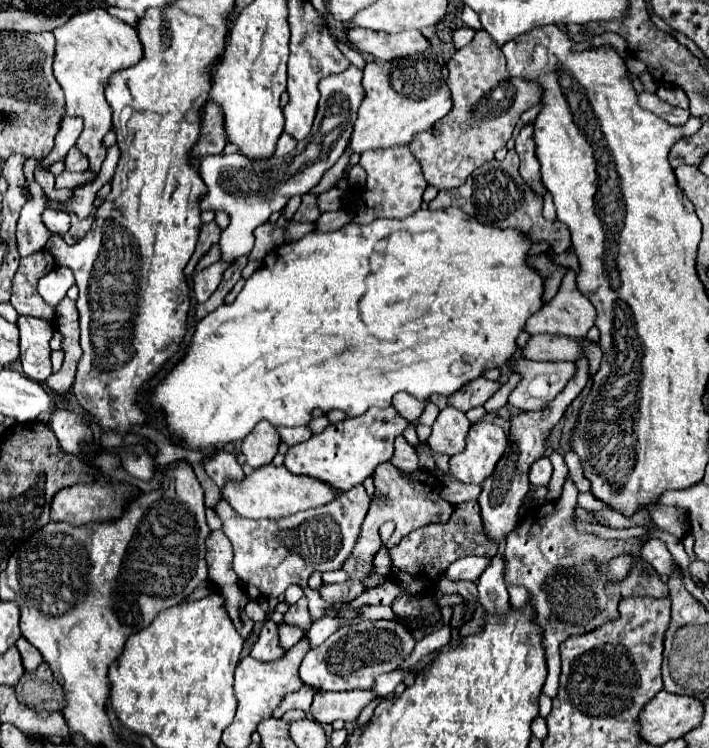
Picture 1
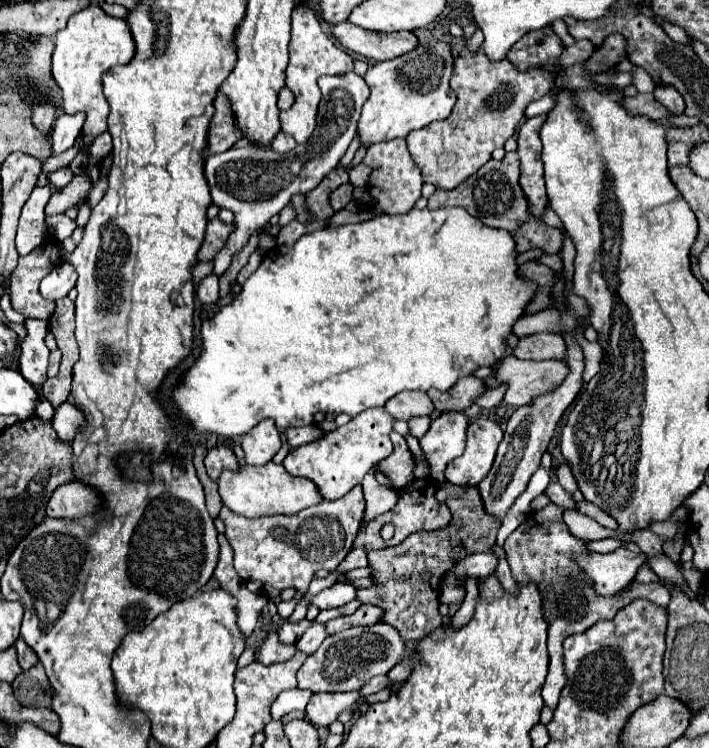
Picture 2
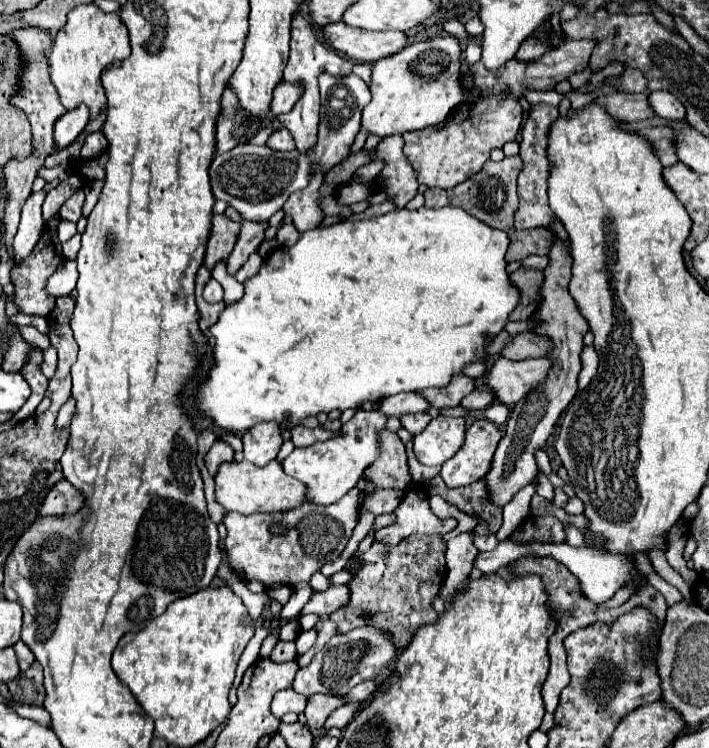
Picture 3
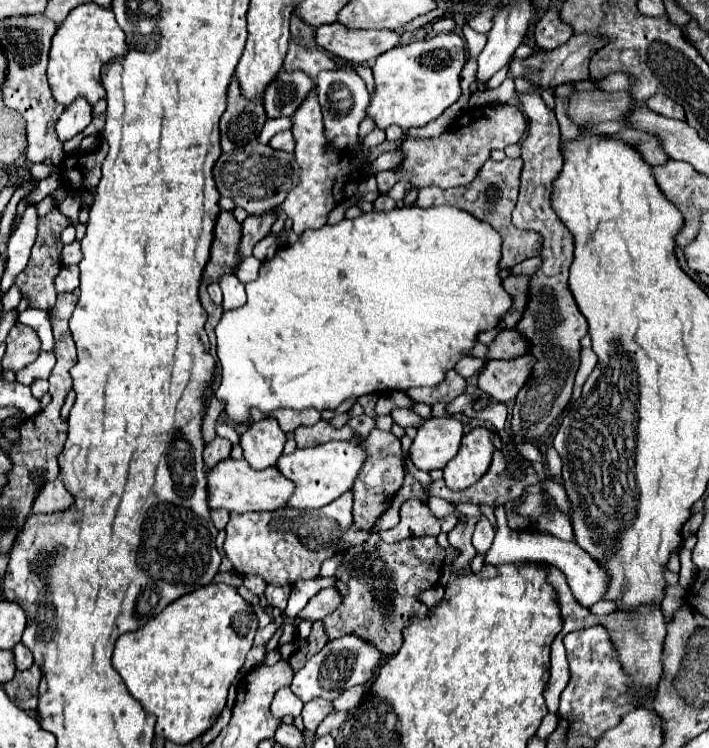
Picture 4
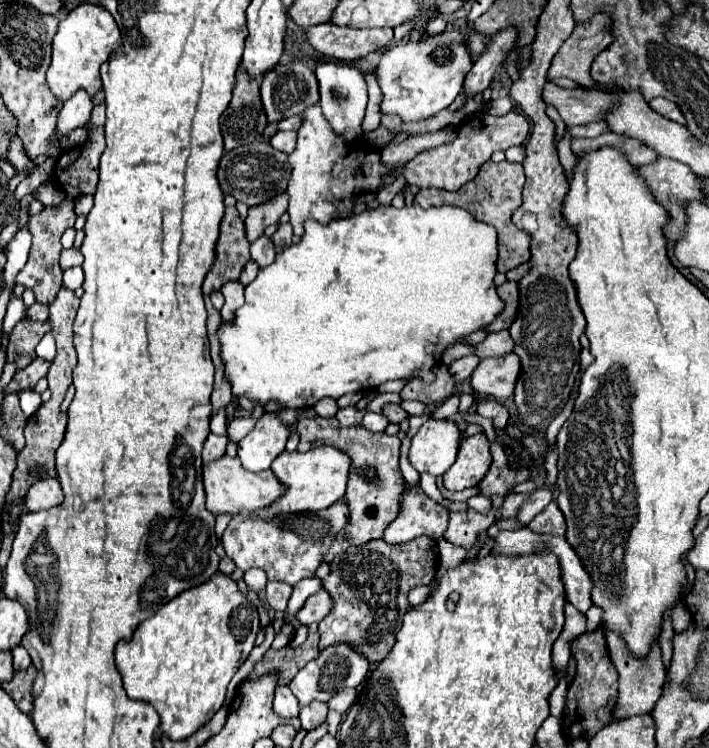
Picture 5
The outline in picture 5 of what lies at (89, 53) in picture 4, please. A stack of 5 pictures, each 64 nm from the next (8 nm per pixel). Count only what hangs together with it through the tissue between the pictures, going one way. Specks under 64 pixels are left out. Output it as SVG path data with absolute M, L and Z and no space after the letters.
M78 4L74 10L70 10L58 26L58 32L52 42L52 64L48 68L48 86L60 98L66 102L74 96L78 88L84 88L90 96L94 96L100 88L100 74L98 68L108 60L110 52L122 42L120 28L114 22L114 18L96 4Z

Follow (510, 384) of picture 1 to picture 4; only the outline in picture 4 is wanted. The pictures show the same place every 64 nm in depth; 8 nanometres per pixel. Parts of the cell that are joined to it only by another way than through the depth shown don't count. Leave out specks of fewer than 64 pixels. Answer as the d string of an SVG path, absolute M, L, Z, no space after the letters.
M460 394L460 396L456 396L452 402L448 402L448 404L446 404L446 412L448 412L448 416L460 414L460 412L464 412L464 414L472 416L472 404L474 404L474 402L476 402L476 398L474 398L474 396Z

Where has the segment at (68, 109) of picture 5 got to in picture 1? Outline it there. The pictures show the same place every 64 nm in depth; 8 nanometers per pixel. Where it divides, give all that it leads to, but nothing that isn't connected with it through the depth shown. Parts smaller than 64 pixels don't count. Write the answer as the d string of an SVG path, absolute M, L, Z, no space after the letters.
M64 116L60 120L60 128L58 128L58 133L55 137L54 150L42 160L42 166L48 168L50 164L65 159L69 150L75 146L81 132L82 120L80 118Z

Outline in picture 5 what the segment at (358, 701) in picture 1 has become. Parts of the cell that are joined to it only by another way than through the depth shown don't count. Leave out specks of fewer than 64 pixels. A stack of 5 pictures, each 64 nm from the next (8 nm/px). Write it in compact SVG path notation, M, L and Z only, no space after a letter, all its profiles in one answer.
M312 702L312 704L304 706L298 716L302 722L302 728L308 732L318 728L326 720L326 712L328 712L328 706L324 702Z

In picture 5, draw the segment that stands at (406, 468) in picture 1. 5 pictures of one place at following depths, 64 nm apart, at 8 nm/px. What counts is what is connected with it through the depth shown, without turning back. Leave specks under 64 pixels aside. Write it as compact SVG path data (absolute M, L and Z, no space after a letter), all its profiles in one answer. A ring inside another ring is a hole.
M302 418L298 422L300 444L298 452L308 452L314 446L334 446L340 448L352 460L352 472L348 490L344 494L344 504L348 504L348 524L340 530L340 536L332 542L332 548L324 554L322 562L330 562L336 554L344 552L348 546L360 546L370 540L378 540L384 536L384 528L396 520L402 508L402 492L406 490L406 482L400 476L398 458L400 458L400 438L388 436L384 432L368 432L362 426L344 428L336 418ZM402 482L402 488L400 488Z

